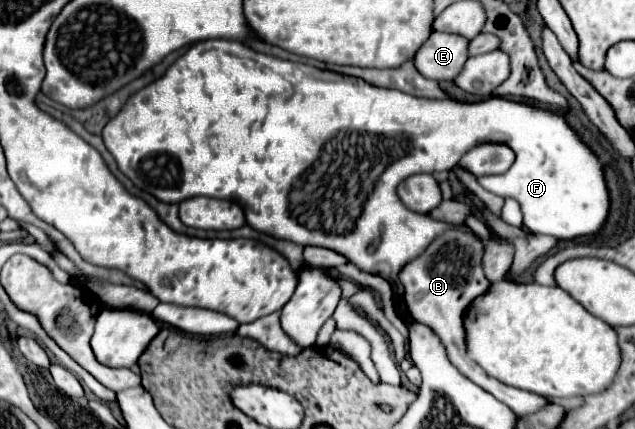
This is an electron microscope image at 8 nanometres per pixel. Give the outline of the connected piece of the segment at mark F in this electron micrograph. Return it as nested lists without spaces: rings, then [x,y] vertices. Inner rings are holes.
[[[211,39],[195,43],[161,79],[137,91],[119,115],[105,125],[101,135],[119,169],[139,189],[157,199],[181,203],[195,195],[207,195],[237,201],[245,209],[247,223],[257,231],[299,245],[329,247],[369,273],[381,273],[387,265],[385,277],[395,285],[397,295],[401,293],[401,269],[453,227],[453,223],[409,211],[395,193],[395,187],[413,175],[413,169],[421,169],[425,149],[433,149],[433,143],[449,145],[449,149],[433,149],[433,173],[451,171],[461,155],[475,145],[505,143],[515,151],[511,175],[503,177],[503,181],[487,181],[495,195],[511,197],[505,199],[501,209],[501,221],[507,225],[571,241],[599,233],[611,211],[601,159],[559,111],[507,99],[461,103],[415,97],[397,89],[369,85],[357,77],[283,61],[237,41]]]

